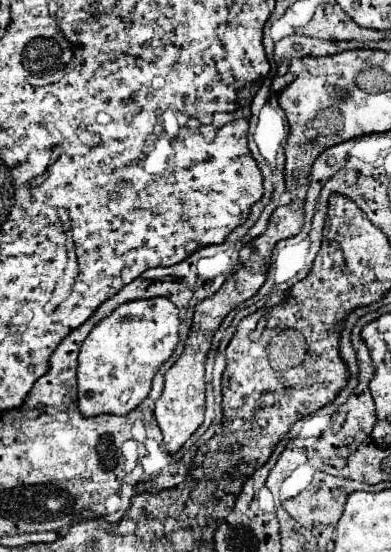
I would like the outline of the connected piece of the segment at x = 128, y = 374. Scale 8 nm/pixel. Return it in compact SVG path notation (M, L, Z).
M167 297L127 301L95 325L79 351L77 407L81 415L127 415L133 411L151 391L151 381L161 363L165 363L179 345L177 325L179 311Z

